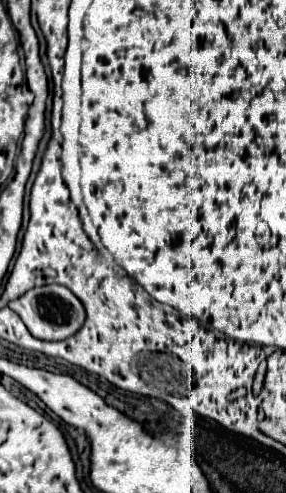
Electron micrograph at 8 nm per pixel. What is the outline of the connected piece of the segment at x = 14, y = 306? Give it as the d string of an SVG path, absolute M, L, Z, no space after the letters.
M62 285L34 287L26 291L22 297L10 301L8 307L20 315L20 319L24 321L24 325L36 339L44 339L44 341L60 341L74 335L82 327L84 317L86 317L82 303L74 297L70 289Z

